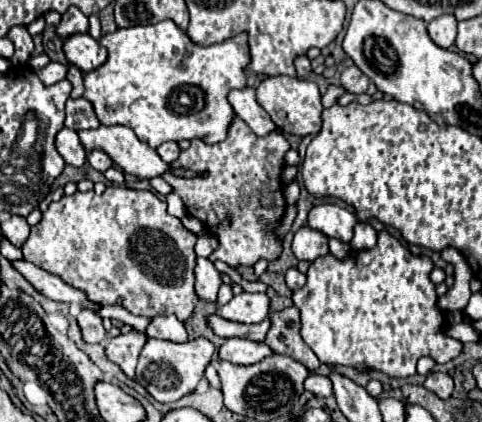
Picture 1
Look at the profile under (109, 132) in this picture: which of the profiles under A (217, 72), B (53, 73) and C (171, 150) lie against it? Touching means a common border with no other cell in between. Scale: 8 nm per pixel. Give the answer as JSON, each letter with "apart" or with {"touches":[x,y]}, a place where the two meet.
{"A":{"touches":[133,130]},"B":"apart","C":{"touches":[160,157]}}

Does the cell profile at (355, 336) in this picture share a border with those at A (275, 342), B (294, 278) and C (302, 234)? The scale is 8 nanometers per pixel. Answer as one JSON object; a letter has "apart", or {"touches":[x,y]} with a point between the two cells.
{"A":{"touches":[302,336]},"B":{"touches":[303,285]},"C":{"touches":[319,257]}}

